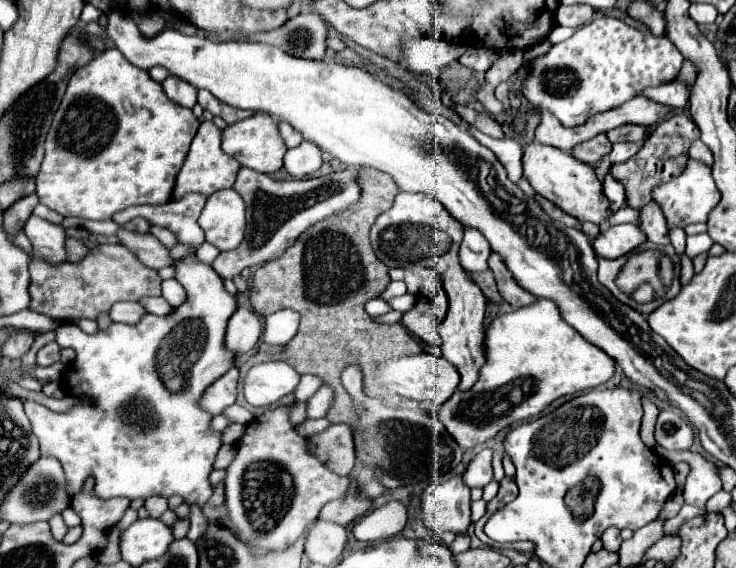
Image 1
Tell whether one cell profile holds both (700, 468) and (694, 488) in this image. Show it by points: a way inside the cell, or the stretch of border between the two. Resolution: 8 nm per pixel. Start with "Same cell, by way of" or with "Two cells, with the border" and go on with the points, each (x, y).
Same cell, by way of (697, 486)

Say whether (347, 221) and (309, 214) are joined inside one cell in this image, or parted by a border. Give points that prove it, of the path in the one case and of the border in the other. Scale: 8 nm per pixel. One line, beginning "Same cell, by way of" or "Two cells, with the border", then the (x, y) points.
Two cells, with the border (290, 249), (294, 242), (297, 242), (297, 239), (310, 226), (354, 207), (361, 200), (362, 189), (359, 184)

